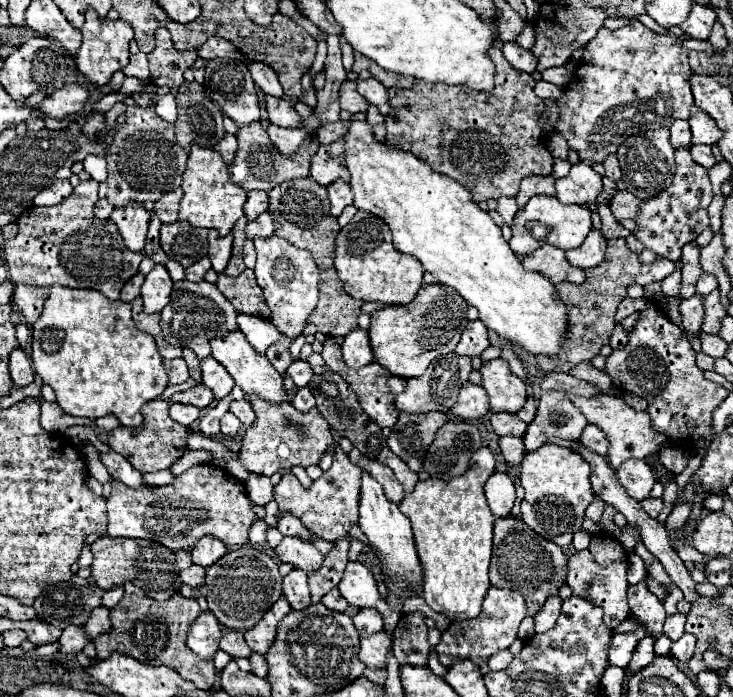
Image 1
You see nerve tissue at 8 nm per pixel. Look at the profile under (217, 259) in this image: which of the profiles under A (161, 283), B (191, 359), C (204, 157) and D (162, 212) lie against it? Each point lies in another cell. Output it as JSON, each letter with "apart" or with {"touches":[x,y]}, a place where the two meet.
{"A":"apart","B":"apart","C":{"touches":[219,232]},"D":"apart"}

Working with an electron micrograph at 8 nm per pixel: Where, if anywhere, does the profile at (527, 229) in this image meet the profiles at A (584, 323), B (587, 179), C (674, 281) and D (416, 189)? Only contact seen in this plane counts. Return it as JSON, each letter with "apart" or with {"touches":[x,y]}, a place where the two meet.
{"A":"apart","B":{"touches":[566,203]},"C":"apart","D":{"touches":[513,250]}}

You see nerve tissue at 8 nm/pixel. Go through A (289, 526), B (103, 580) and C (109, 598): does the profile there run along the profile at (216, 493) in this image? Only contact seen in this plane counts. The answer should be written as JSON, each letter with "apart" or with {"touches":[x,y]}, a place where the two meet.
{"A":"apart","B":{"touches":[142,538]},"C":"apart"}

